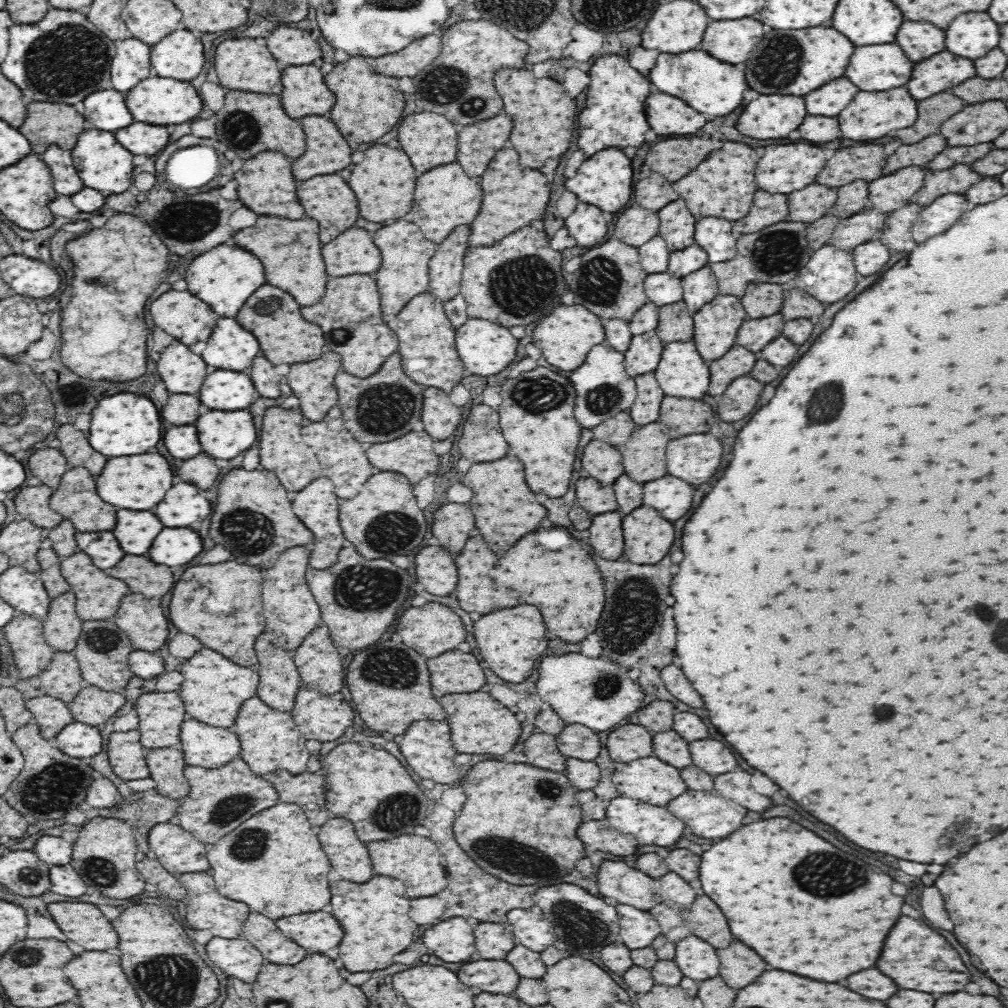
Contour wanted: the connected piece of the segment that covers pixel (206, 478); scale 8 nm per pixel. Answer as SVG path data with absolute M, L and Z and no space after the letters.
M198 454L190 460L184 460L176 472L184 482L192 482L200 486L200 490L208 490L218 482L220 468L214 464L214 458L208 454Z

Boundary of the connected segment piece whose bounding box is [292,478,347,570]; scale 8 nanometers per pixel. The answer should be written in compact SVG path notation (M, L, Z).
M318 478L312 484L308 484L304 490L296 494L292 500L294 514L302 520L302 523L314 533L314 540L310 546L311 553L309 564L311 568L324 570L330 568L338 560L339 552L346 546L346 538L342 536L342 528L338 522L338 498L334 494L334 484L330 478Z

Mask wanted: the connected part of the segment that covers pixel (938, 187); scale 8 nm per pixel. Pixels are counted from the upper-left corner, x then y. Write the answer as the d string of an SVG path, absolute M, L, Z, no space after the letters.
M958 164L950 170L940 170L940 172L925 172L924 184L910 198L922 207L934 202L935 198L944 194L964 195L965 192L976 182L980 182L982 176L970 170L966 164Z

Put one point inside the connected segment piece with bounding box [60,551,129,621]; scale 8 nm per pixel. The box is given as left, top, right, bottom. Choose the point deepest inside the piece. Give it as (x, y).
(98, 596)

